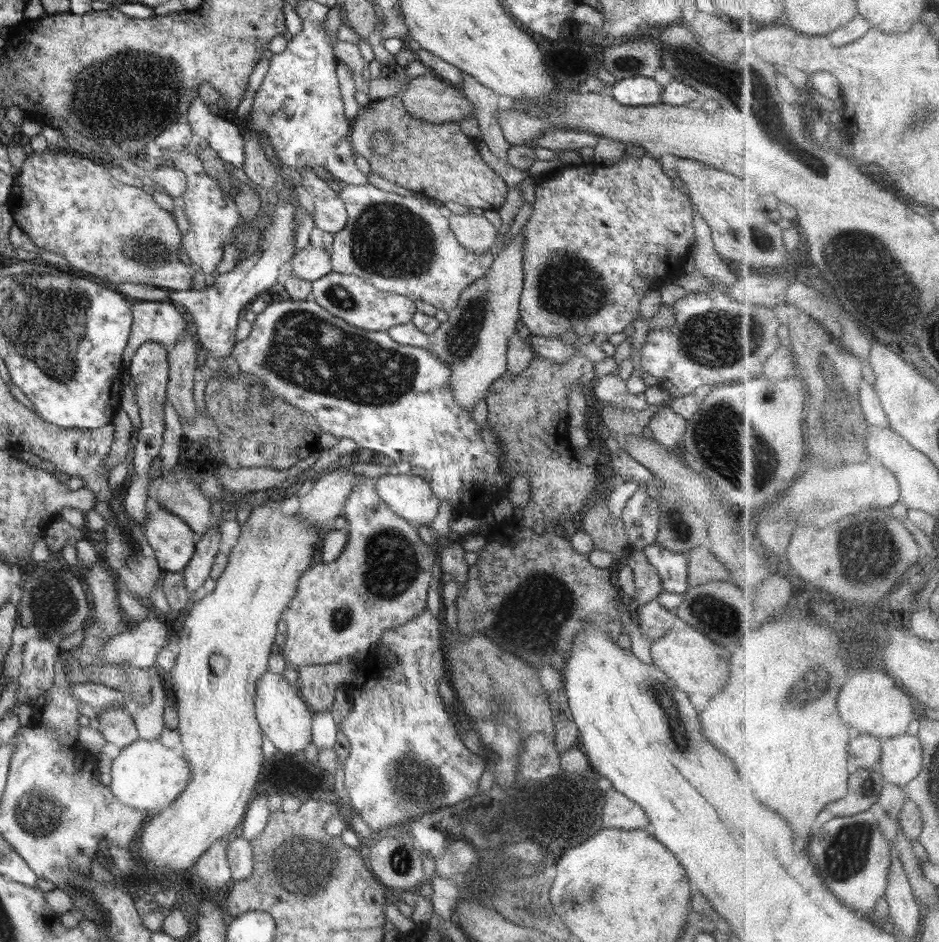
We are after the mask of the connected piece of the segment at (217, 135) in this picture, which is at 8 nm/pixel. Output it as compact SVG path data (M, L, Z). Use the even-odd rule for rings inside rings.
M199 97L192 101L186 115L193 134L205 140L224 163L243 168L245 142L238 125L211 113Z

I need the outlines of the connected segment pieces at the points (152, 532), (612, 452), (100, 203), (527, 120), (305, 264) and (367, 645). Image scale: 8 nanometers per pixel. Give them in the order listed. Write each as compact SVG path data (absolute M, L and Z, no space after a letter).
M151 502L144 521L144 534L154 549L163 572L182 572L191 562L196 544L194 532L182 519Z
M614 437L606 438L606 448L614 465L614 472L618 471L625 478L625 482L635 482L638 485L653 482L653 472L620 448Z
M48 149L44 153L32 153L26 159L20 173L13 179L13 189L10 198L10 212L14 217L16 226L24 234L28 234L28 238L42 250L49 250L64 256L68 262L80 272L88 273L89 275L99 276L101 279L109 280L114 284L130 283L130 284L147 284L156 288L167 288L172 291L188 290L192 286L192 275L197 272L194 266L189 267L180 261L179 246L181 245L182 233L174 221L174 216L165 208L162 208L154 199L153 195L146 193L141 188L124 184L116 180L110 172L108 172L109 162L105 159L101 160L100 164L92 162L88 158L77 158L71 154L71 151L58 151L56 149Z
M514 108L498 110L497 118L504 138L511 145L526 145L529 140L538 138L550 129L545 120Z
M307 245L292 257L292 273L298 278L314 282L332 272L331 256L324 248Z
M358 475L354 491L350 493L350 497L346 498L346 503L344 504L342 513L345 515L349 524L349 530L347 530L348 543L346 543L346 547L344 547L340 557L338 557L336 561L330 564L318 563L315 566L311 566L307 572L302 574L302 577L298 580L295 598L290 601L289 607L282 613L281 619L286 622L288 630L285 635L285 645L282 645L279 650L283 655L285 655L288 664L291 664L294 668L340 663L347 661L348 658L351 660L352 657L355 658L358 664L361 664L364 661L364 658L366 658L366 656L368 656L368 654L378 646L378 642L380 642L380 638L384 636L384 632L388 632L388 630L396 630L396 628L402 628L404 623L416 618L416 616L427 608L426 593L428 586L430 586L430 581L433 578L432 568L437 562L438 546L425 544L419 538L418 532L415 528L412 528L406 520L403 520L401 516L394 514L394 512L384 504L377 493L376 480L376 477L369 478Z

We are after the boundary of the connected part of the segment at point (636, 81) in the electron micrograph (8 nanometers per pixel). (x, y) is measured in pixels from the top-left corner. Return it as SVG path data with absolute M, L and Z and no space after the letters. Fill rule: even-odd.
M632 76L622 80L610 80L611 98L626 106L641 107L661 104L664 87L653 78Z

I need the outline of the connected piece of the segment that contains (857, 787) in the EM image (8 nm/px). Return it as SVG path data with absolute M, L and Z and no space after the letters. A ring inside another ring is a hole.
M859 768L850 779L850 794L846 800L837 800L830 804L834 816L856 816L869 811L880 802L888 782L882 769Z

